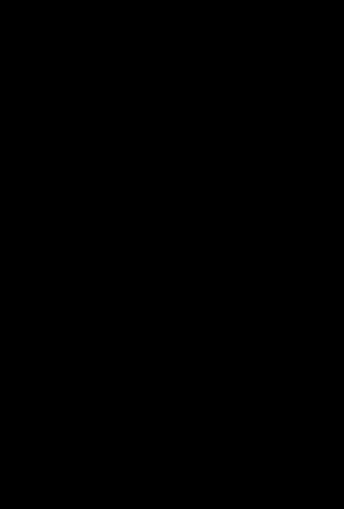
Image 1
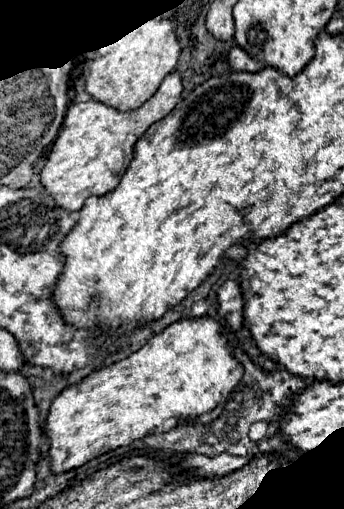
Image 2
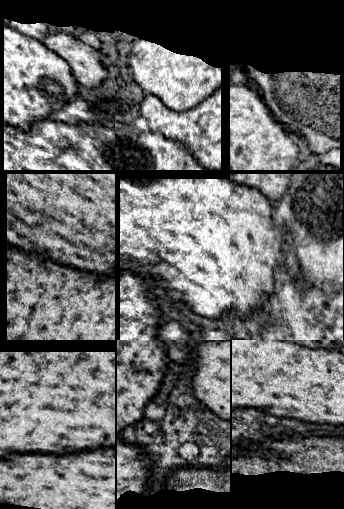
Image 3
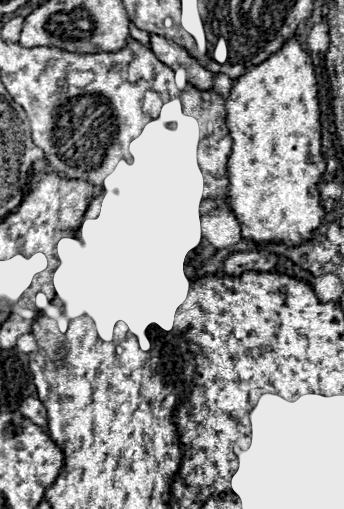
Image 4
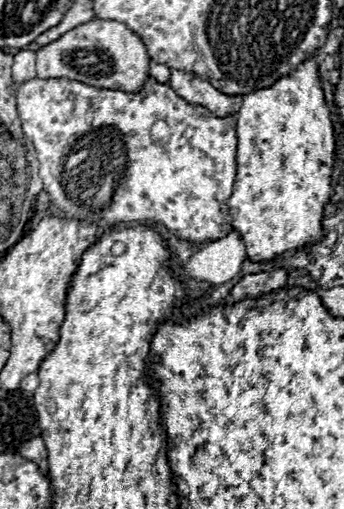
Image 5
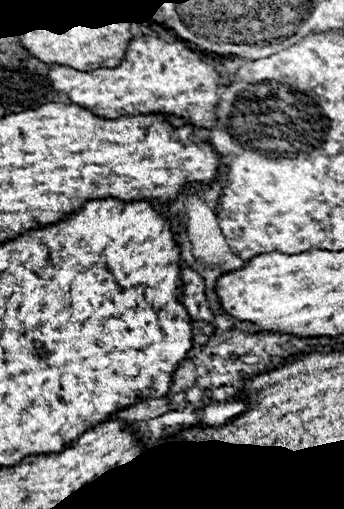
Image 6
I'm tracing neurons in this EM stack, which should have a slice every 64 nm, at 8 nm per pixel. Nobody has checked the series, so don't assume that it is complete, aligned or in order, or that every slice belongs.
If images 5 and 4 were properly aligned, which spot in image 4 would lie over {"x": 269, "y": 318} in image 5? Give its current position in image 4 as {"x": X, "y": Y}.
{"x": 261, "y": 290}

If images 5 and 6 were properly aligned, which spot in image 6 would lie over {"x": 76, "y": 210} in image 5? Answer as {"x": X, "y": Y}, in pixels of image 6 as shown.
{"x": 235, "y": 101}

